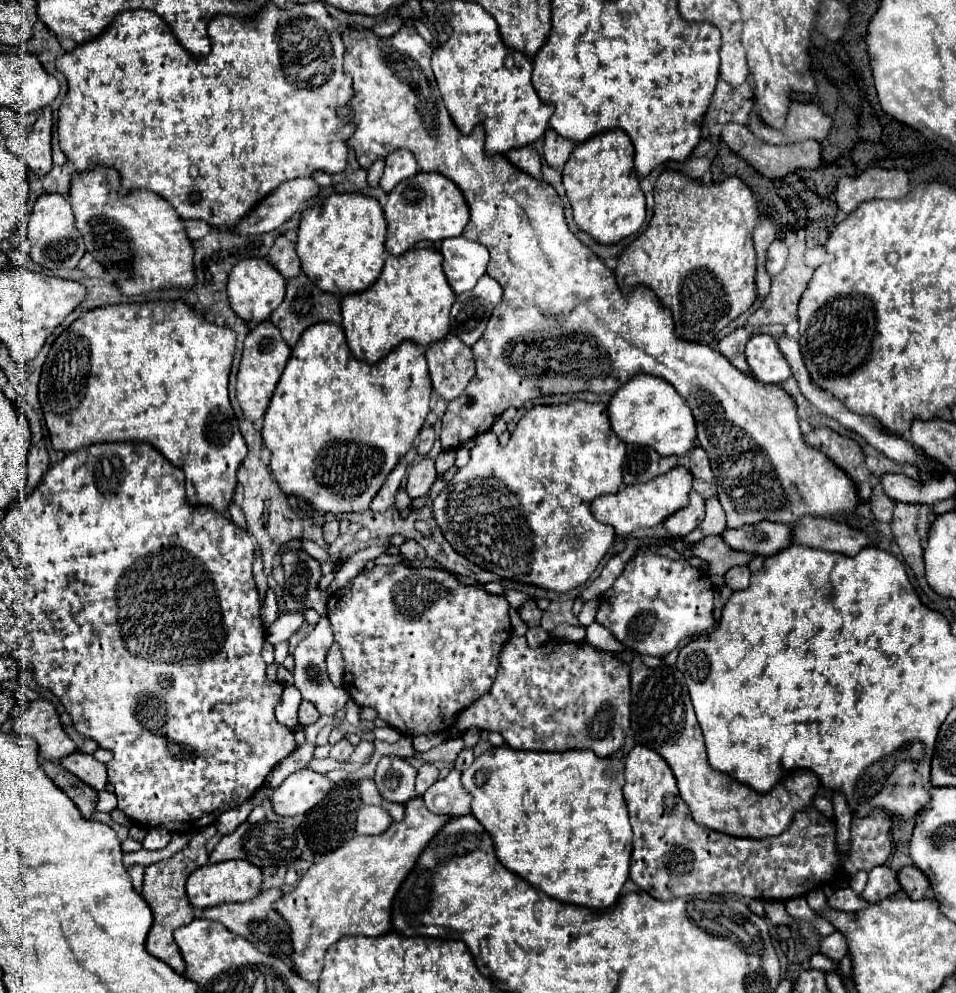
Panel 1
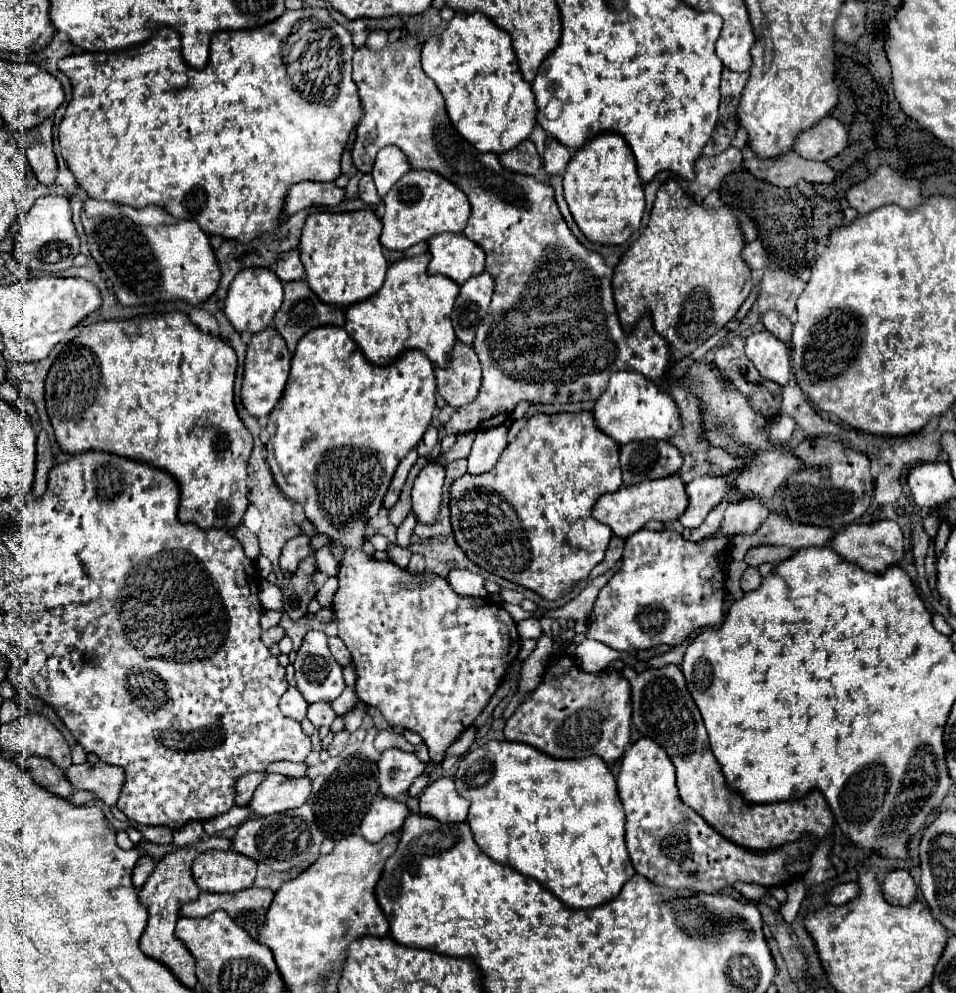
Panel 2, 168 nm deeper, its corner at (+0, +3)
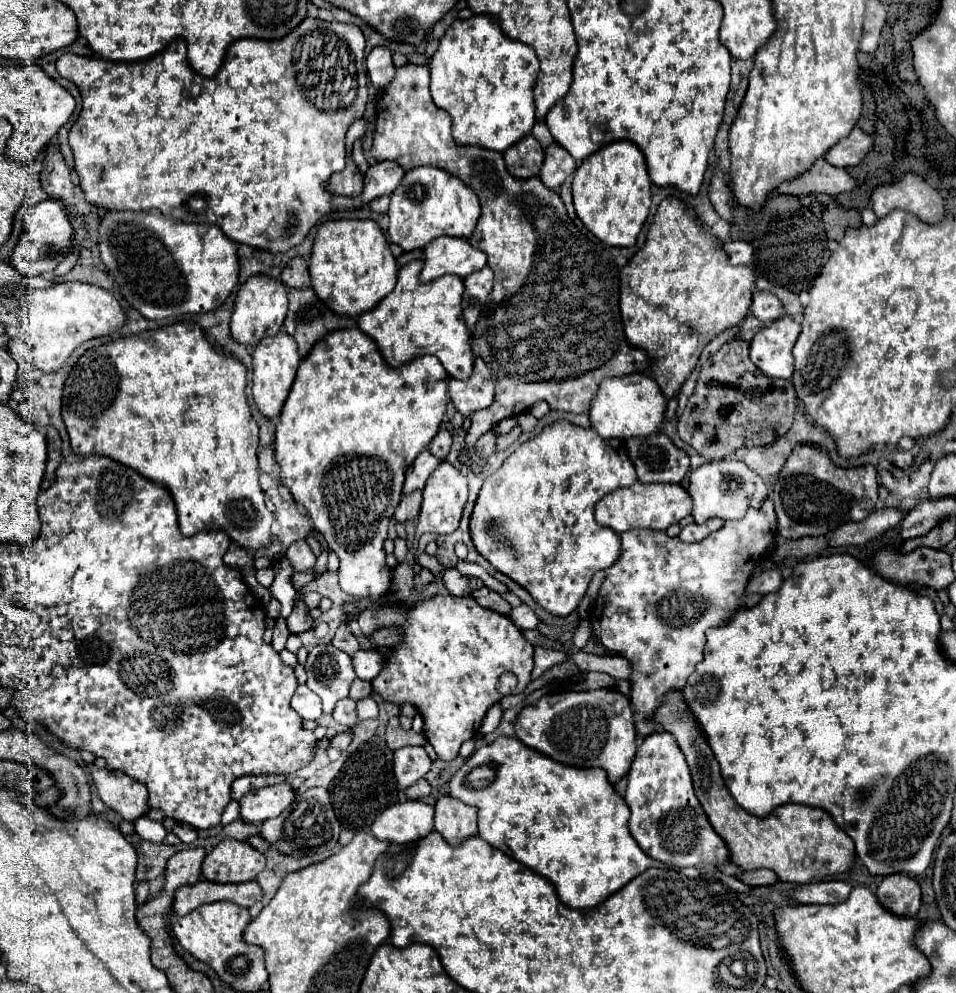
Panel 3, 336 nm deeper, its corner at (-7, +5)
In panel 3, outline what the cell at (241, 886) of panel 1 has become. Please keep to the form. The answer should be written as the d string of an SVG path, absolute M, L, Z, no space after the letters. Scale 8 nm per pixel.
M223 838L203 860L201 874L211 882L247 882L265 868L265 856L249 842Z

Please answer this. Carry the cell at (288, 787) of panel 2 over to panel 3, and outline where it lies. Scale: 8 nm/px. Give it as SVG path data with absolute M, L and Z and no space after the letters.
M285 782L261 790L253 790L239 800L241 804L239 818L247 824L261 826L265 820L277 818L293 800L295 800L295 792Z

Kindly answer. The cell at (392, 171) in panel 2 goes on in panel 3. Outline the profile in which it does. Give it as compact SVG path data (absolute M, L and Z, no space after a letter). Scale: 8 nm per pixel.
M305 18L289 36L281 40L237 40L229 46L227 56L223 60L221 70L213 78L203 78L195 74L185 56L185 42L175 40L169 44L161 54L147 62L109 62L103 58L85 58L77 54L63 54L57 60L57 70L63 78L71 80L83 98L83 110L75 128L69 132L69 146L75 158L75 170L79 174L79 186L83 190L85 200L91 206L105 208L105 210L133 210L133 212L149 212L159 210L163 216L171 216L183 222L197 222L197 224L215 224L219 226L233 242L249 244L259 250L267 250L271 254L283 254L293 246L299 246L309 230L319 222L321 216L335 212L335 210L355 210L371 200L391 194L403 178L401 166L388 160L371 165L364 179L363 190L357 198L337 196L327 190L327 182L333 172L341 172L345 166L345 134L353 120L365 114L365 106L369 100L369 86L367 86L367 70L365 70L365 38L357 26L339 24L339 22L323 22L319 18Z

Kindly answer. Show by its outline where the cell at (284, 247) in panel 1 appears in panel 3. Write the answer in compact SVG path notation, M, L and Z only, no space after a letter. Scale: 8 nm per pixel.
M293 258L281 272L281 280L287 288L309 288L311 280L309 280L309 270L307 270L307 262L303 258Z

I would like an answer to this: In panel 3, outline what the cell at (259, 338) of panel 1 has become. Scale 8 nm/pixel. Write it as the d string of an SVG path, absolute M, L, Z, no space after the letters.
M281 330L279 334L265 338L263 342L259 342L253 350L253 398L255 404L259 406L261 414L265 414L267 418L275 418L281 414L281 408L287 400L287 394L291 390L291 384L295 380L295 372L299 366L301 358L297 354L297 342L293 342L293 338L289 338L289 334L285 334L285 330Z

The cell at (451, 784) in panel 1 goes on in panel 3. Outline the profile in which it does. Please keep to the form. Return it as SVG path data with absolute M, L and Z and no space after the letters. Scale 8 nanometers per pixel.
M441 794L435 804L435 830L451 844L459 846L467 836L477 836L477 810L449 794Z

